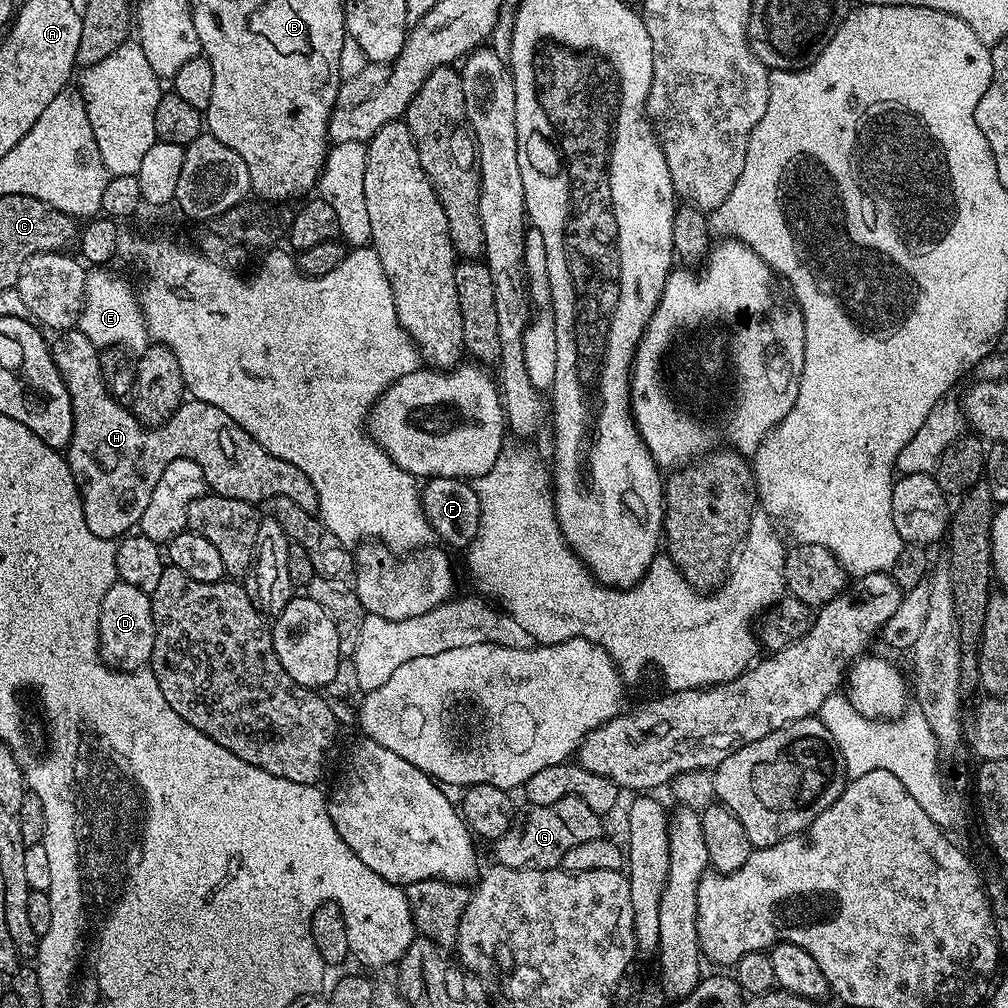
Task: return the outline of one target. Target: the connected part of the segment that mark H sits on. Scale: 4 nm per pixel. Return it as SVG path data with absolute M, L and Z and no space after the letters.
M64 330L57 336L60 337L50 344L52 357L56 369L64 373L66 390L72 403L72 437L66 449L66 459L82 498L84 524L90 526L90 534L98 534L100 540L109 542L129 535L139 525L142 510L146 510L150 494L154 494L154 486L158 486L158 478L162 478L162 470L166 470L170 462L183 459L198 463L204 481L215 495L238 498L254 505L259 505L260 500L271 501L277 496L285 496L298 502L302 510L310 513L317 511L318 494L314 490L314 482L310 482L310 478L306 478L294 462L274 458L270 450L254 442L254 438L250 438L250 434L246 434L246 430L242 430L230 414L218 410L218 406L210 406L210 402L188 398L165 424L145 427L125 405L124 408L120 405L123 403L117 397L106 390L106 382L102 382L100 352L94 343L79 330Z

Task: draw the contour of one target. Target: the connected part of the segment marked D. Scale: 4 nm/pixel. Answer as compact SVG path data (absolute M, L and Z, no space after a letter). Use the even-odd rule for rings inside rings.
M118 582L106 590L98 614L98 638L100 639L100 657L105 664L120 672L133 672L149 663L154 650L154 618L152 617L151 595L138 586Z

